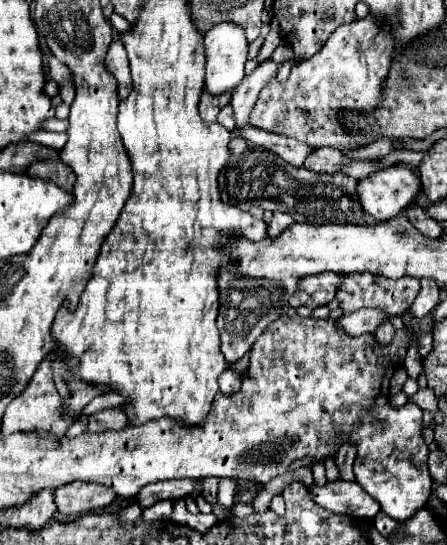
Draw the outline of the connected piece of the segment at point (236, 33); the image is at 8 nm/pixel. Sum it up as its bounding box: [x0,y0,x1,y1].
[204,23,248,95]

